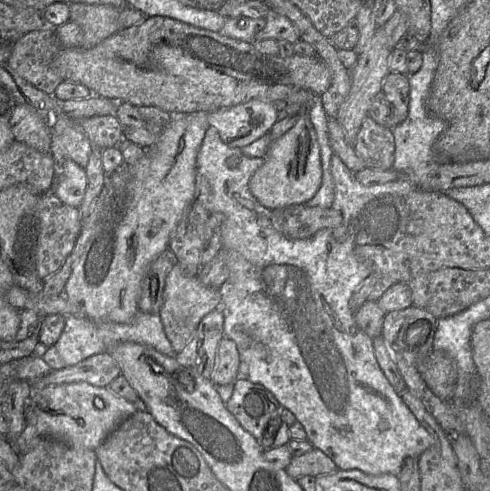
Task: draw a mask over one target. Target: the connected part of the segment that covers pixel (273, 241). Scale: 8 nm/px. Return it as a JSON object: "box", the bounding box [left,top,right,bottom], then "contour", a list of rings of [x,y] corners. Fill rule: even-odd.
{"box":[196,96,433,475],"contour":[[[320,96],[312,100],[308,116],[320,148],[322,177],[319,189],[304,204],[333,209],[342,215],[342,222],[336,227],[321,229],[307,239],[290,239],[278,232],[271,220],[272,210],[262,206],[250,192],[249,181],[263,165],[263,157],[251,158],[243,155],[241,148],[228,147],[213,127],[206,131],[198,151],[196,170],[208,179],[211,186],[209,213],[216,212],[222,217],[221,243],[229,269],[228,278],[219,288],[224,337],[236,343],[240,361],[248,365],[247,379],[263,385],[284,408],[290,410],[305,428],[307,440],[313,448],[329,456],[338,469],[357,469],[370,475],[399,475],[404,460],[419,457],[433,444],[433,438],[390,384],[377,362],[373,340],[358,327],[350,309],[353,293],[371,273],[370,268],[354,254],[354,228],[357,215],[373,198],[382,194],[404,195],[420,188],[407,180],[377,185],[359,183],[354,172],[333,153],[328,117]]]}

